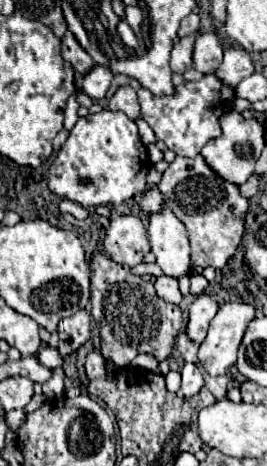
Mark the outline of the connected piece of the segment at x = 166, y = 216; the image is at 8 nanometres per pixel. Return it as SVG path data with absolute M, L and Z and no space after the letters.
M166 208L162 214L154 214L148 226L150 250L156 256L156 264L166 276L182 278L190 274L190 244L184 224Z

